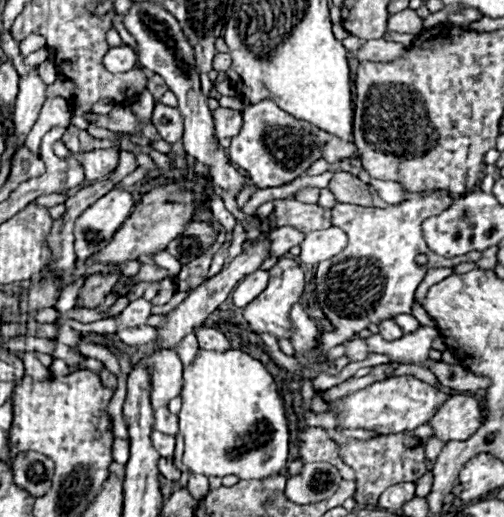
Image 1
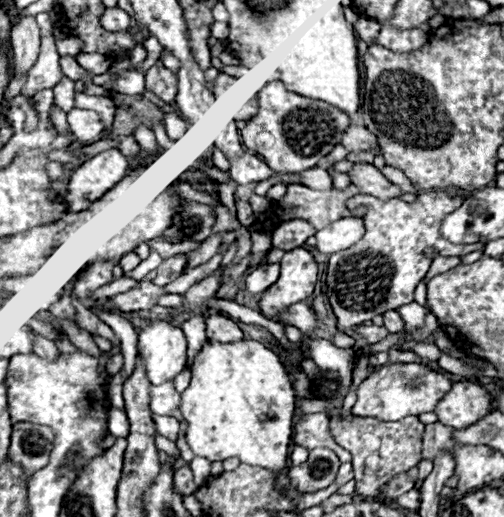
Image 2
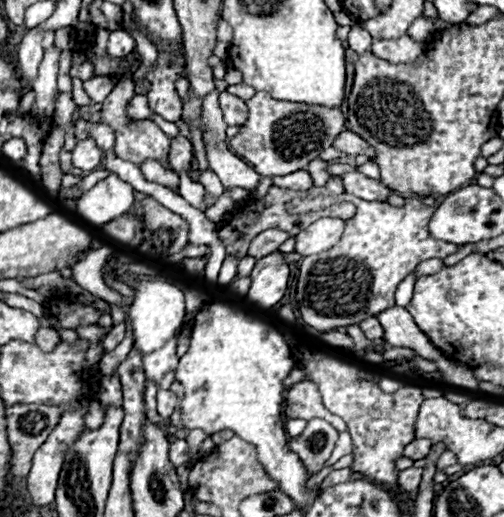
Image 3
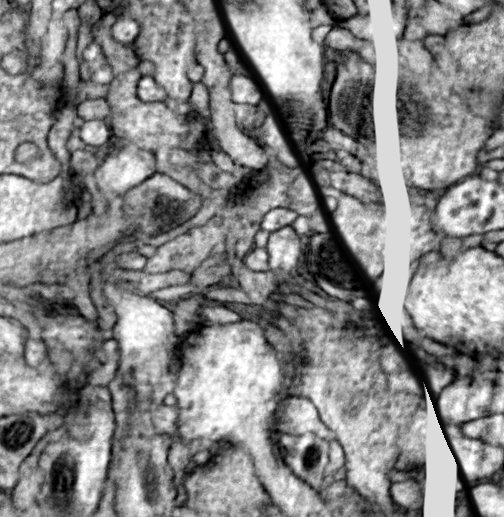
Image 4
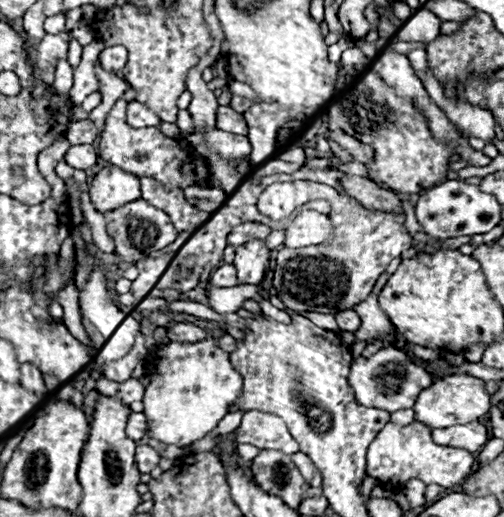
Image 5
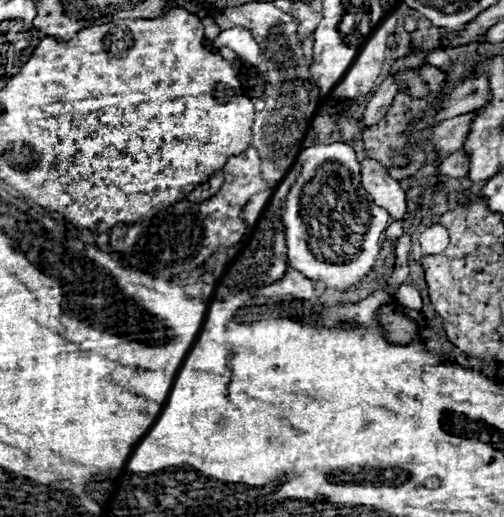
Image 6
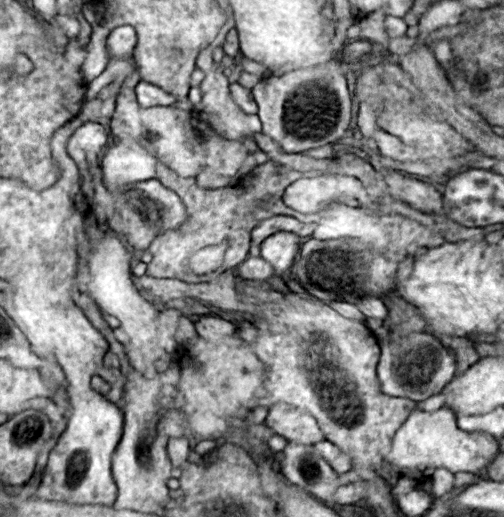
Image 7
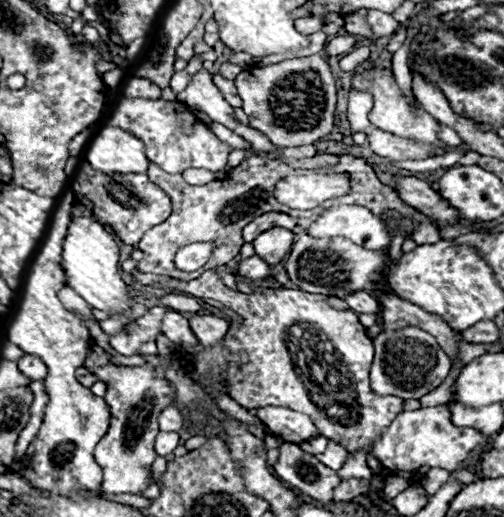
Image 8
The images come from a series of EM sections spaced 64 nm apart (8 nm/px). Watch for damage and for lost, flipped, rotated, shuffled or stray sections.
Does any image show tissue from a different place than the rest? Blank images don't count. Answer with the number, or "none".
6

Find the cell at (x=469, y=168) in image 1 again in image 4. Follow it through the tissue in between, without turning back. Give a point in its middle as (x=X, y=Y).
(x=432, y=139)

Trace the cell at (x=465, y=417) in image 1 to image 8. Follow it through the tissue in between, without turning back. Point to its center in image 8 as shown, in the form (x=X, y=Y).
(x=488, y=380)

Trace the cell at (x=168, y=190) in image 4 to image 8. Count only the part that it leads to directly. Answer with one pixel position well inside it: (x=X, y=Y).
(x=128, y=203)

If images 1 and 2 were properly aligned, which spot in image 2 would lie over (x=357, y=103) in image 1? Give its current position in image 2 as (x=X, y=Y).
(x=368, y=88)

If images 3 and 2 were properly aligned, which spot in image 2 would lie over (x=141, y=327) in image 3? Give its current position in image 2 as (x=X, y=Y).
(x=142, y=358)

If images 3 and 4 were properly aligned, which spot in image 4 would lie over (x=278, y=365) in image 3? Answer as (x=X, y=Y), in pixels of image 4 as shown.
(x=275, y=381)

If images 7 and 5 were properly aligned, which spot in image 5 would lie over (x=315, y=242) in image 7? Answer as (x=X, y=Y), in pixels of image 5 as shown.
(x=288, y=250)

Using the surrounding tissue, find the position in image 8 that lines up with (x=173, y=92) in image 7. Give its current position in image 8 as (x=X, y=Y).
(x=154, y=83)

